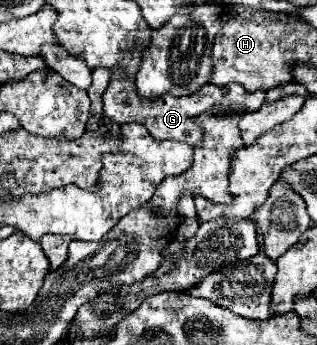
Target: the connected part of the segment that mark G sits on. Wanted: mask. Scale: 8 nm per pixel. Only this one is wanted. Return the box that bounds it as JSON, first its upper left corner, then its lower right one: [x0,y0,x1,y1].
[103,66,265,146]

